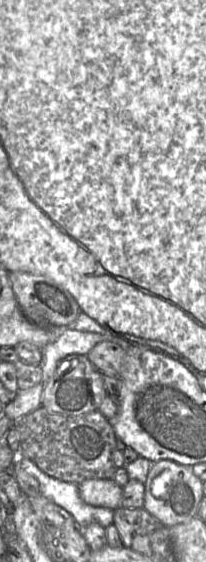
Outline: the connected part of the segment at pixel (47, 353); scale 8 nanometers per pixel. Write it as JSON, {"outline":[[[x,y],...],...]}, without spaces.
{"outline":[[[67,329],[53,342],[42,348],[43,382],[54,375],[59,363],[68,355],[87,355],[97,343],[103,341],[114,342],[124,350],[126,350],[128,346],[136,344],[124,338],[115,336],[112,333],[98,334],[94,332]]]}

